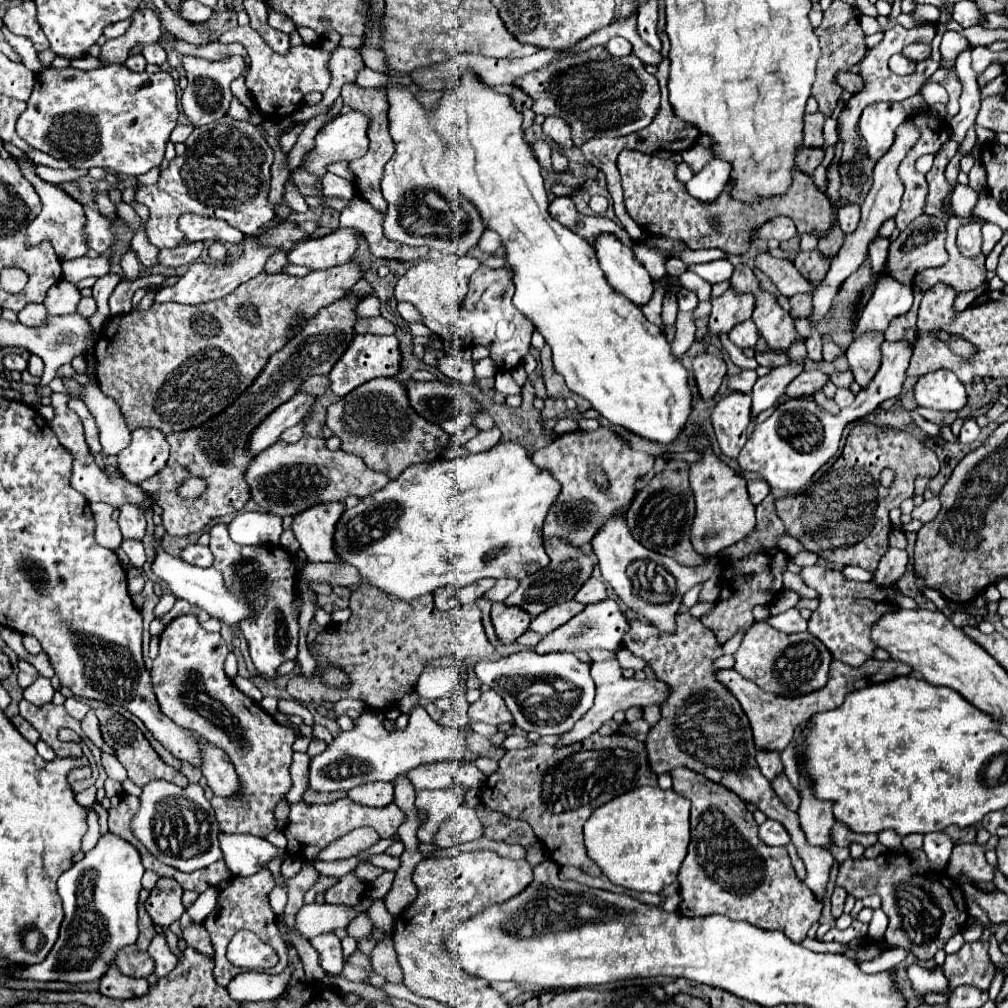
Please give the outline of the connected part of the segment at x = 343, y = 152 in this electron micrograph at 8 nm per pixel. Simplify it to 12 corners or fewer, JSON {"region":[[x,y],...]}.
{"region":[[340,115],[318,131],[304,169],[366,155],[368,117]]}

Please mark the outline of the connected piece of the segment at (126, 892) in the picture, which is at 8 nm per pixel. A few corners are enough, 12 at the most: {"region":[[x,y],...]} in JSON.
{"region":[[110,831],[58,879],[66,917],[40,965],[98,981],[138,937],[144,867]]}

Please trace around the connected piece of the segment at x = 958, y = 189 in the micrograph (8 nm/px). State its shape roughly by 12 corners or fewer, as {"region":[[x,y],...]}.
{"region":[[968,185],[955,187],[955,214],[968,217],[978,193]]}

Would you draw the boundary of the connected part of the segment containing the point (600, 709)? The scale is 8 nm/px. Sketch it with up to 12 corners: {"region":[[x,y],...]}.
{"region":[[616,659],[594,663],[592,709],[564,733],[570,745],[596,733],[616,711],[662,705],[658,679],[626,679]]}

